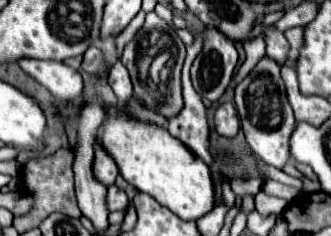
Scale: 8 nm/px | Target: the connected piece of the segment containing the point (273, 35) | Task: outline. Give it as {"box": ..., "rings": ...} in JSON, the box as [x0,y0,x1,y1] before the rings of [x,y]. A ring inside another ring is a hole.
{"box":[263,26,289,64],"rings":[[[265,26],[263,38],[265,38],[265,46],[267,46],[265,54],[269,58],[273,58],[277,64],[283,64],[287,60],[287,50],[289,50],[287,38],[275,26]]]}

